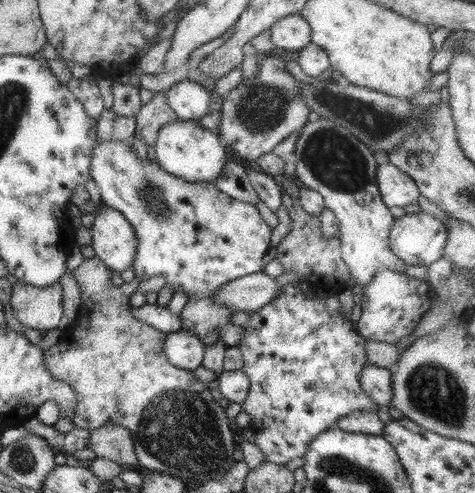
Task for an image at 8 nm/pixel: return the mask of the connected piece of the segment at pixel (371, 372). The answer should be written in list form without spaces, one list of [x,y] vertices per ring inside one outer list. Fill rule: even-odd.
[[[366,363],[360,372],[360,387],[378,406],[390,407],[392,402],[392,370]]]

